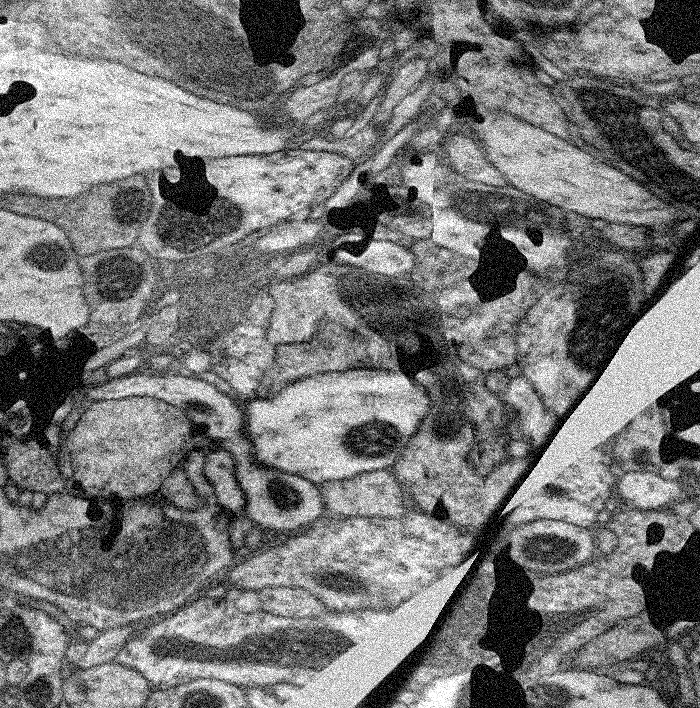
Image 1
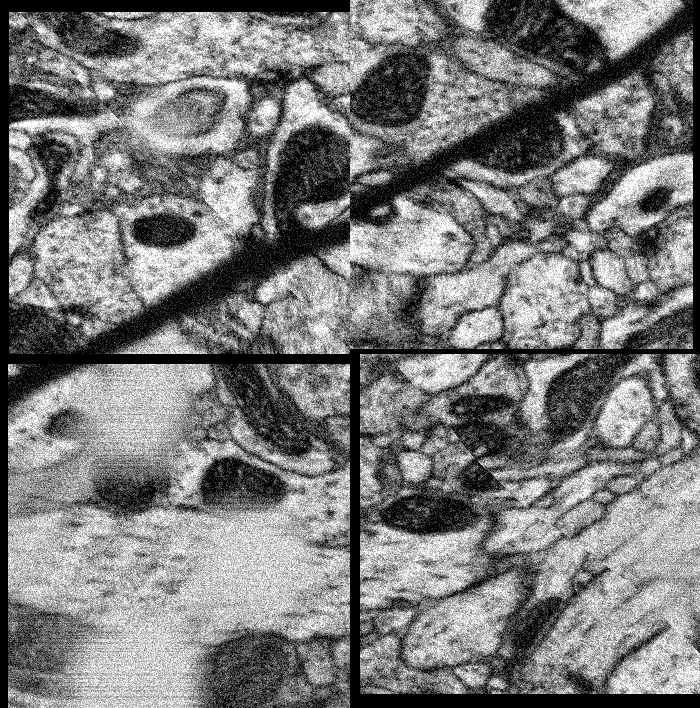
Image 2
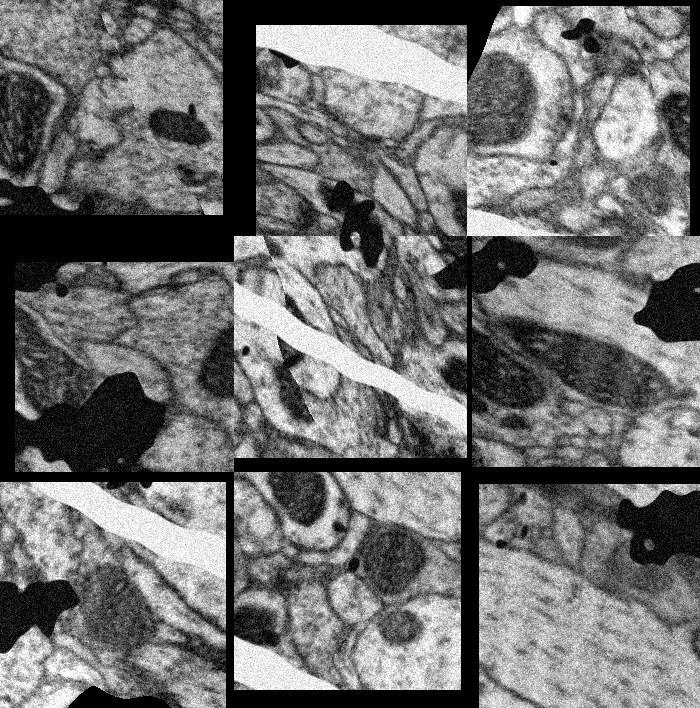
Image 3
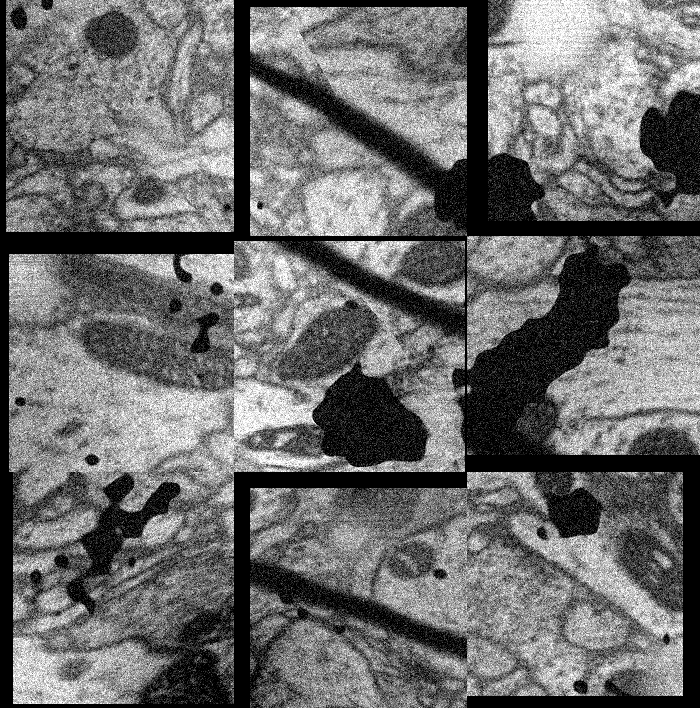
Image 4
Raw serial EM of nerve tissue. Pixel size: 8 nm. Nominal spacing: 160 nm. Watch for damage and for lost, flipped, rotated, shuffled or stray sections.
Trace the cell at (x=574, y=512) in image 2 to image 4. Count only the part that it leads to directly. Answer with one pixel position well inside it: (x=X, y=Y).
(x=340, y=151)

